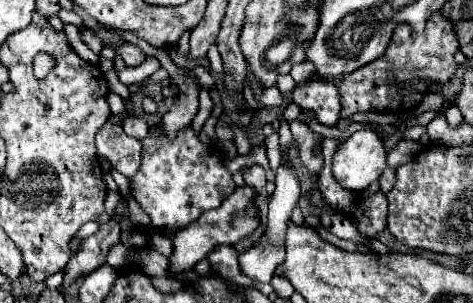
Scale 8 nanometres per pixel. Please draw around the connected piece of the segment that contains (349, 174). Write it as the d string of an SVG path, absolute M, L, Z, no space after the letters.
M371 130L353 132L333 156L333 178L351 190L365 190L387 166L385 140Z

